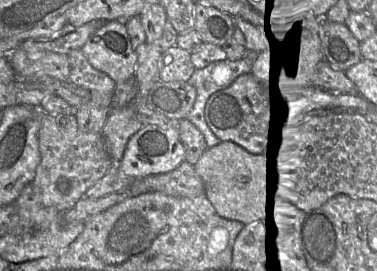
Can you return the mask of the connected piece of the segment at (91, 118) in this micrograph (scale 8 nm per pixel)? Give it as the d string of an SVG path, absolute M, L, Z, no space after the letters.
M81 50L69 53L70 82L90 91L91 98L80 105L76 112L78 126L86 131L99 133L113 107L116 82L105 73L95 69Z

